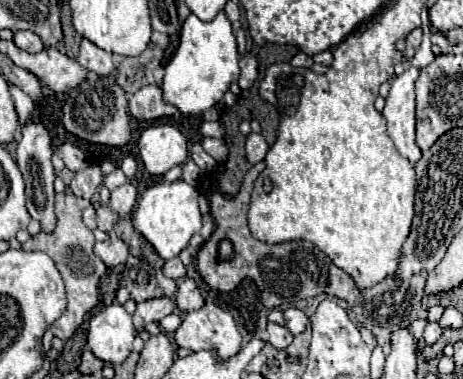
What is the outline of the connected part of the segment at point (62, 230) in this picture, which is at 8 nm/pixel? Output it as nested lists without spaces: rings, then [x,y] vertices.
[[[56,196],[56,230],[52,234],[44,234],[40,232],[38,236],[30,238],[26,244],[22,244],[22,250],[38,250],[38,252],[46,252],[56,268],[62,274],[62,280],[66,284],[66,298],[68,298],[68,306],[66,312],[54,320],[54,324],[50,326],[52,334],[58,336],[60,340],[68,340],[76,328],[82,324],[84,316],[98,304],[100,294],[98,294],[98,282],[102,278],[102,274],[106,272],[104,262],[94,256],[92,248],[94,248],[94,234],[93,231],[82,222],[82,210],[84,206],[88,206],[88,200],[78,198],[78,196]]]

